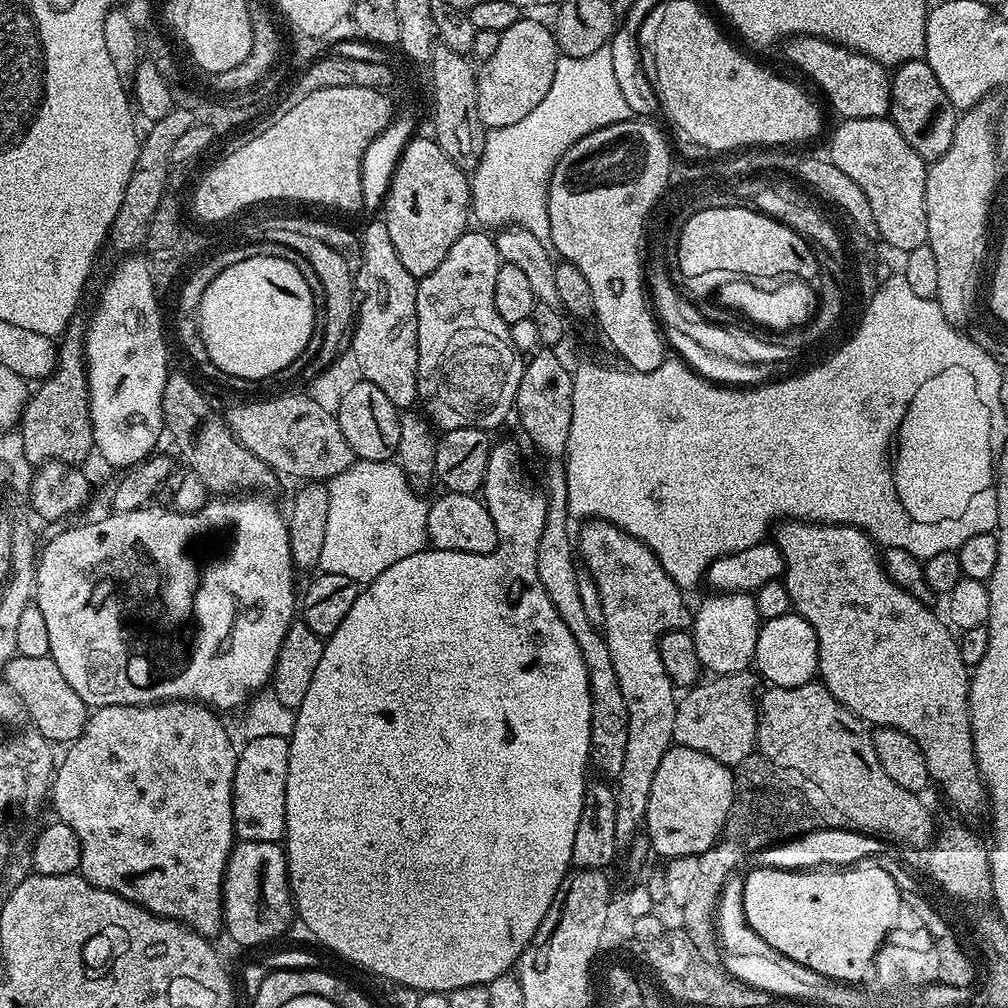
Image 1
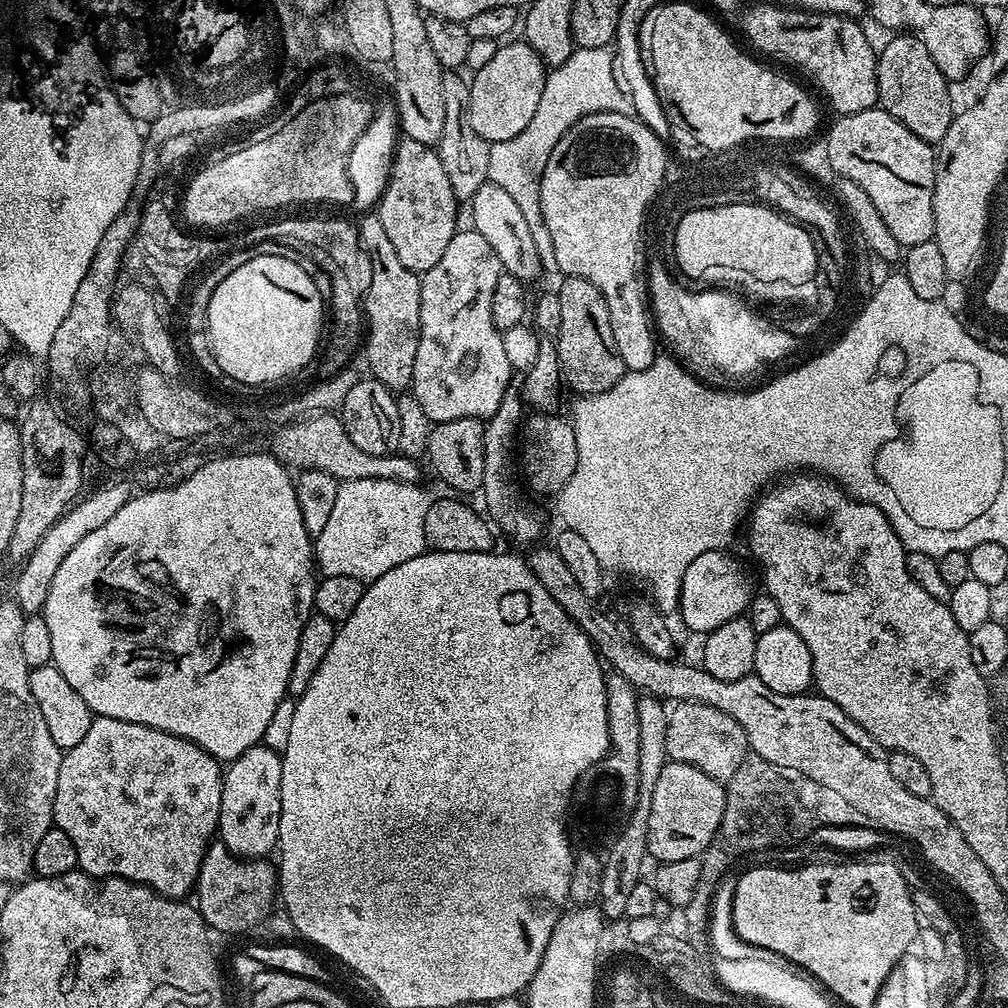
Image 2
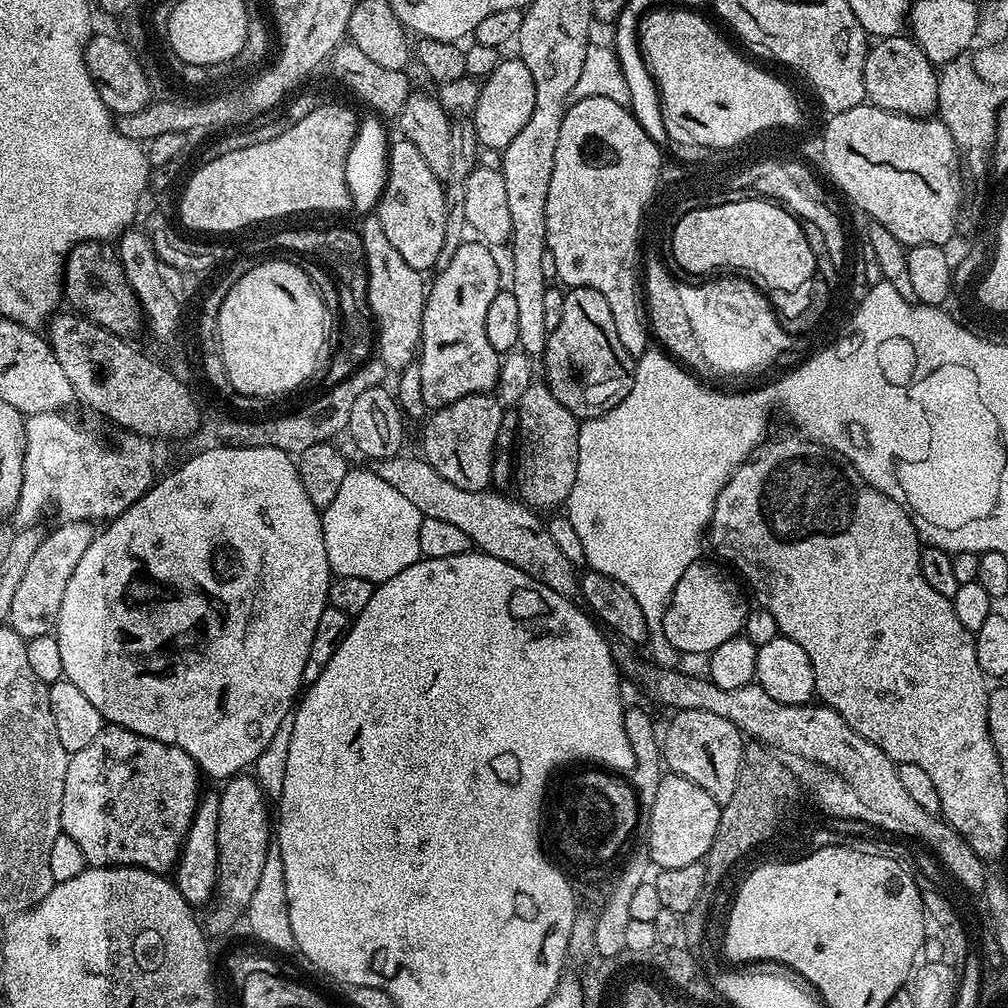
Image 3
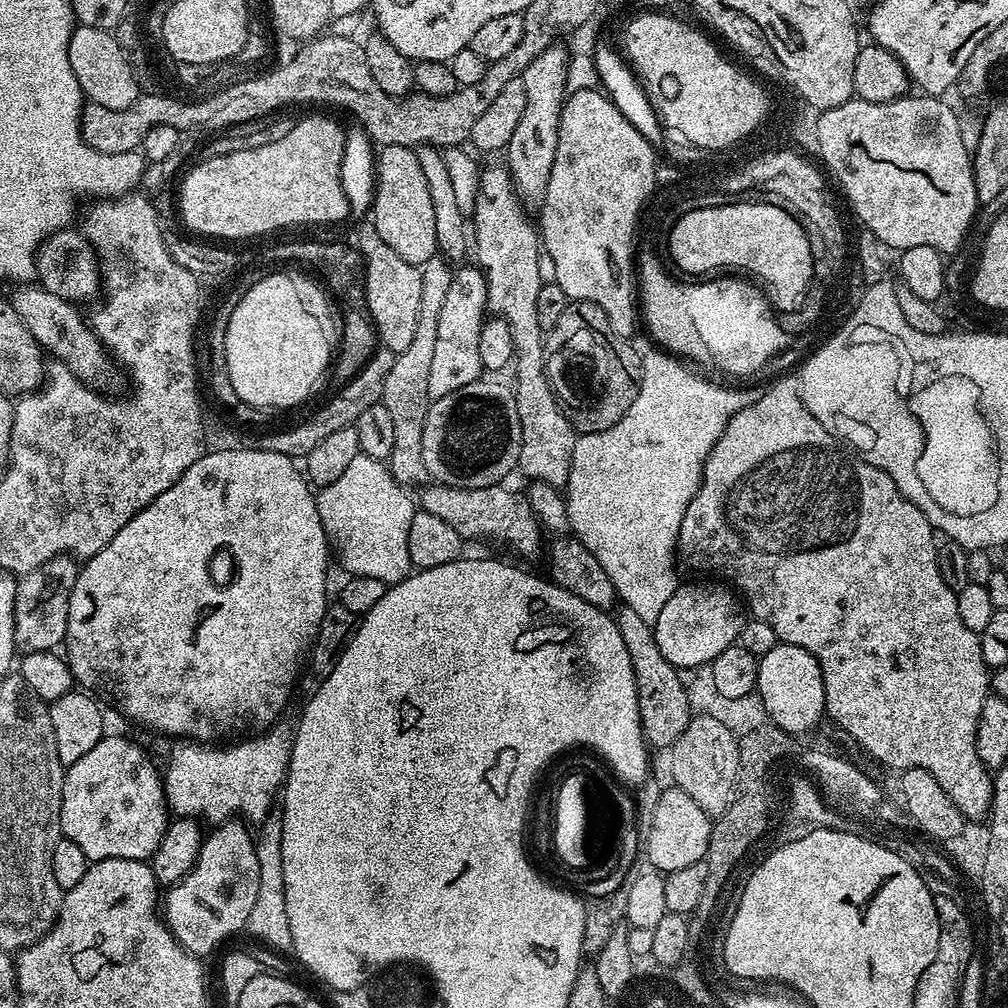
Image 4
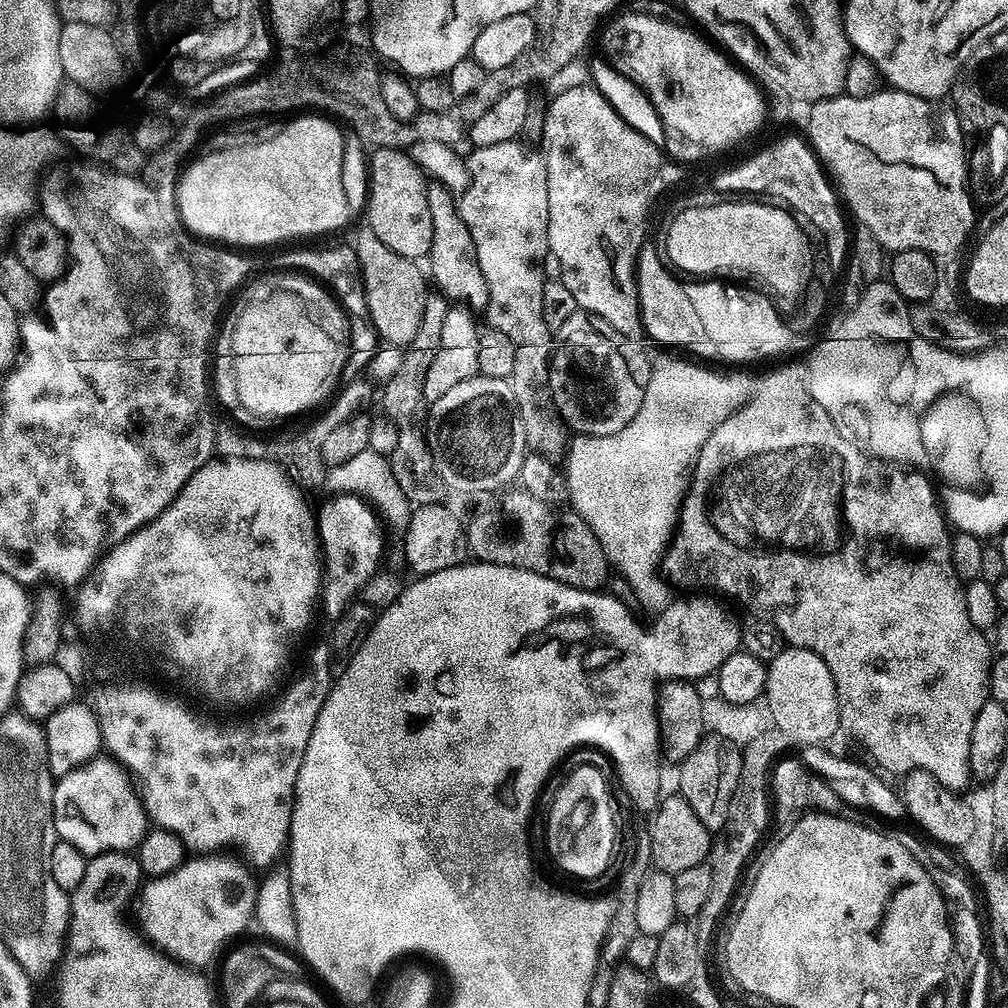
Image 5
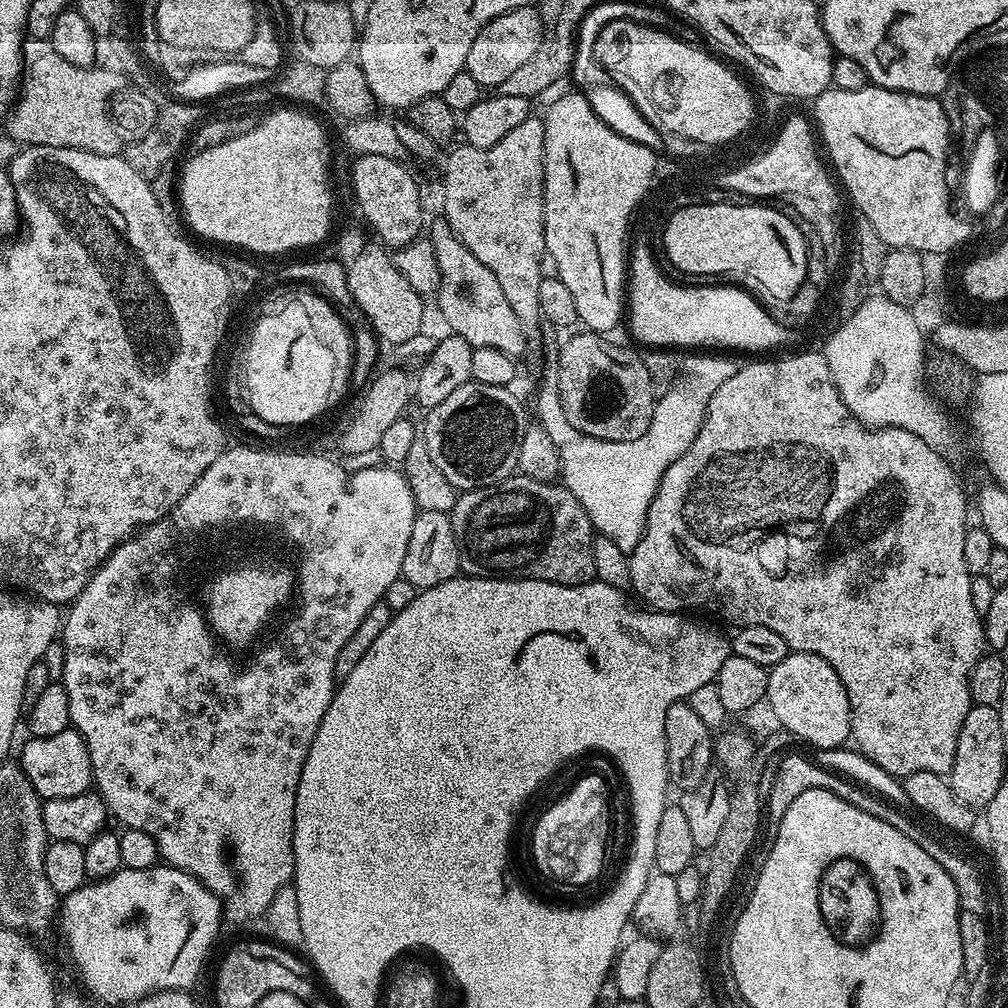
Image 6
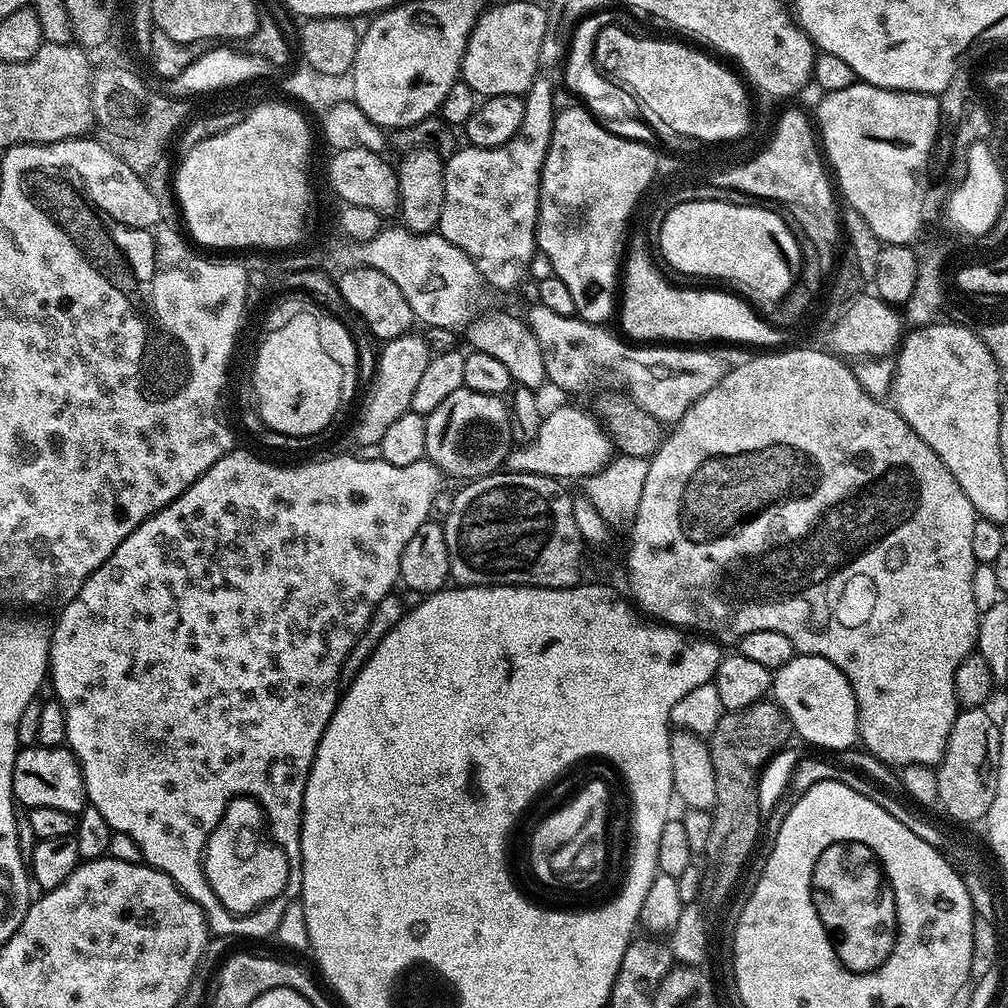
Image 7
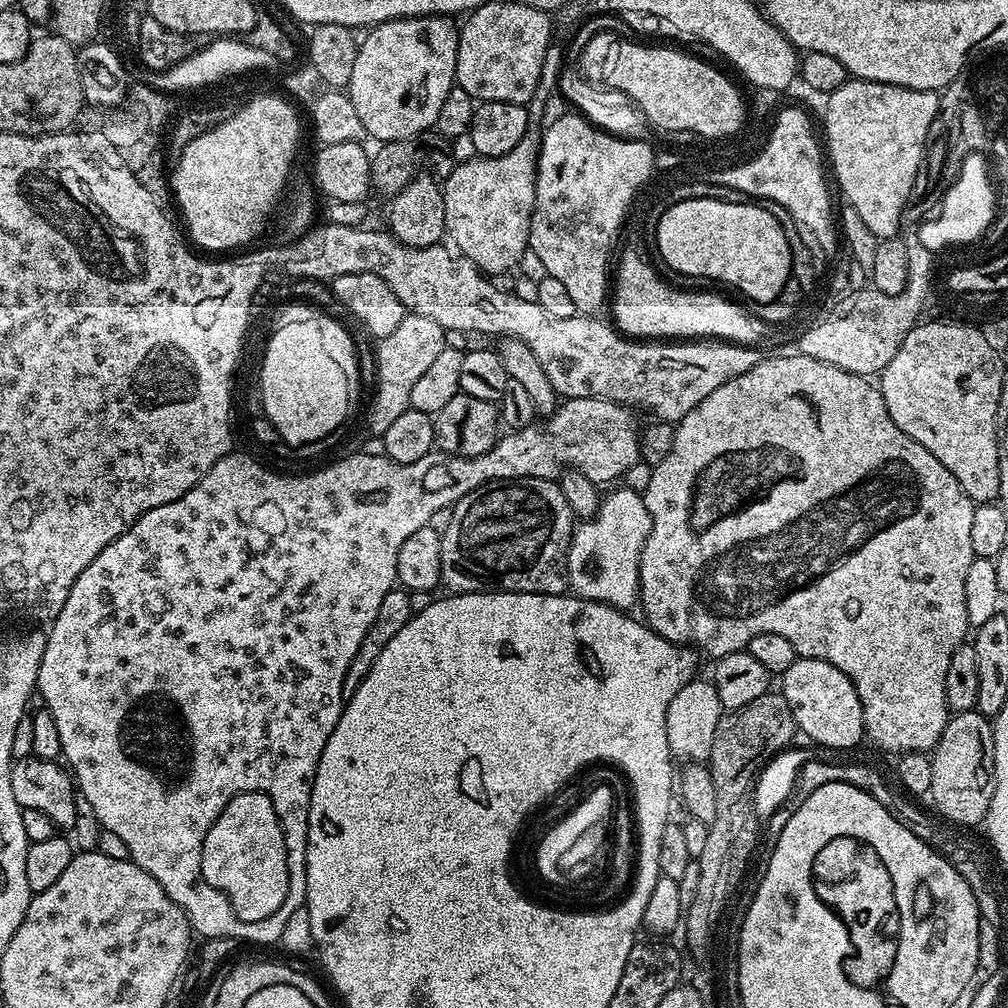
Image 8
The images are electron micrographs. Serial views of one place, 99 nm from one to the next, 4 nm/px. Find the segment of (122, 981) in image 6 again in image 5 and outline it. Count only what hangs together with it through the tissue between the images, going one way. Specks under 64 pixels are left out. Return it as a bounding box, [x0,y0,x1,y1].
[136,854,257,970]

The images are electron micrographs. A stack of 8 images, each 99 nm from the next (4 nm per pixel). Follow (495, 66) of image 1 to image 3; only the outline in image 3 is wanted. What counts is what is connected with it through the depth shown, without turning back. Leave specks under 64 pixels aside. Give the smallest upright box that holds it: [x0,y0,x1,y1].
[470,58,534,150]

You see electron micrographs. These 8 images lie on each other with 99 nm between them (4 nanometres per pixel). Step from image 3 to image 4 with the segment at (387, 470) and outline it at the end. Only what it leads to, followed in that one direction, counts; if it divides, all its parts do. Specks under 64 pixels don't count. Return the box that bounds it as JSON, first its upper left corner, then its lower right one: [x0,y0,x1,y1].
[423,484,541,556]

